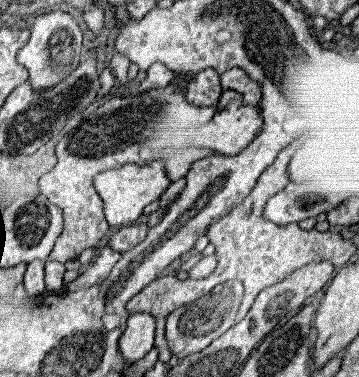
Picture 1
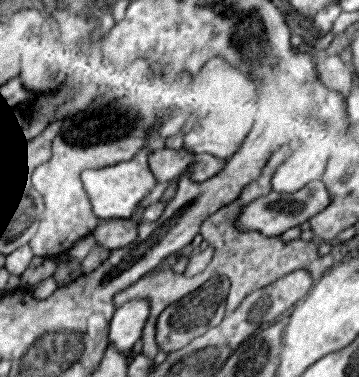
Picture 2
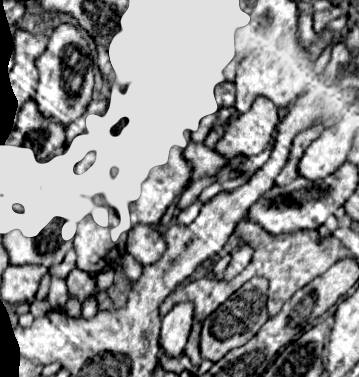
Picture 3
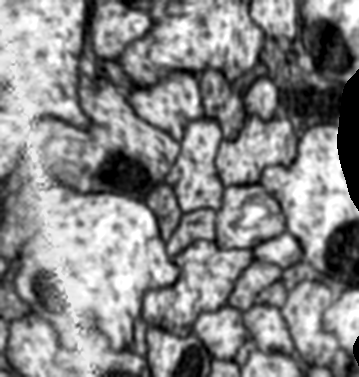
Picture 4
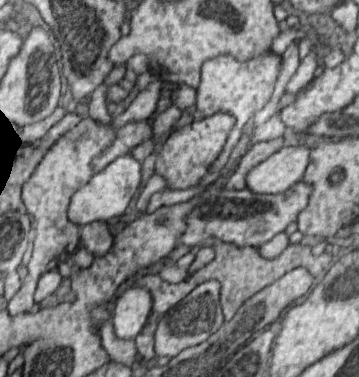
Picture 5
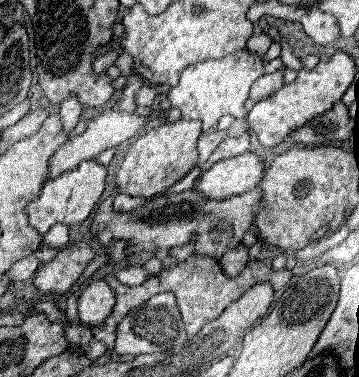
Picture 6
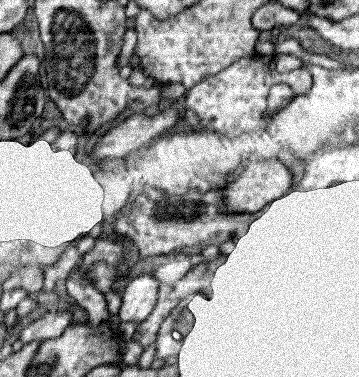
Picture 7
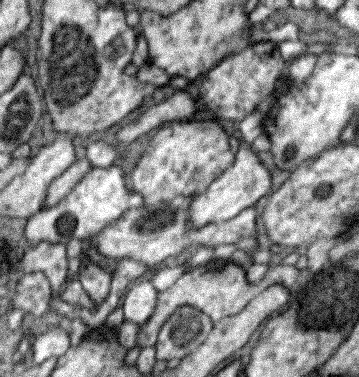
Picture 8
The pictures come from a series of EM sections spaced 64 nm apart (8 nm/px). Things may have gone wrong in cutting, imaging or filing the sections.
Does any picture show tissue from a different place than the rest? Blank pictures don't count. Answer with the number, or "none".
4

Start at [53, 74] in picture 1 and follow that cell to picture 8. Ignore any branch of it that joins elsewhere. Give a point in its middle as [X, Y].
[7, 121]

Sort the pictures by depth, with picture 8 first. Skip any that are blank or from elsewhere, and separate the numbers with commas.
8, 7, 6, 5, 3, 2, 1

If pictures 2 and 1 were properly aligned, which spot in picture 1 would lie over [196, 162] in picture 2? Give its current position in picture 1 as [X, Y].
[204, 163]

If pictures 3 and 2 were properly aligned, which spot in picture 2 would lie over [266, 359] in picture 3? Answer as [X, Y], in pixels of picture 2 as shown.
[222, 357]

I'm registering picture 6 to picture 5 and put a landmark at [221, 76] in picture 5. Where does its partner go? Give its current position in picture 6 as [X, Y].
[201, 76]

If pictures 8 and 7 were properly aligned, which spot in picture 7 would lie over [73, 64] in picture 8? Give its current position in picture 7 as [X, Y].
[71, 58]

